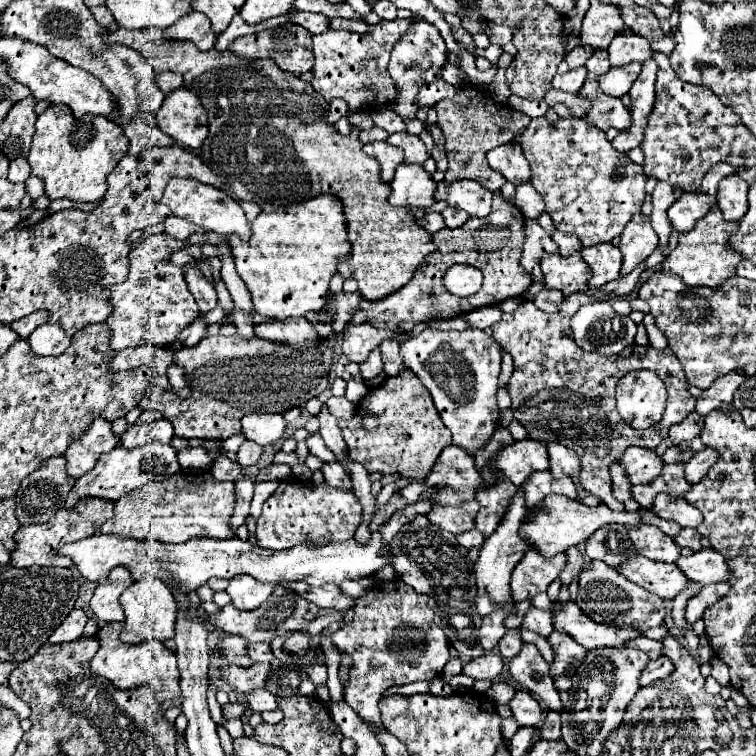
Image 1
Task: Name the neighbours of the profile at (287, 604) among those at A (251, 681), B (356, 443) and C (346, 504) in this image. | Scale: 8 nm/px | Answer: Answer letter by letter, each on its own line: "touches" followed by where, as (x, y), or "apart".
A: apart
B: apart
C: apart

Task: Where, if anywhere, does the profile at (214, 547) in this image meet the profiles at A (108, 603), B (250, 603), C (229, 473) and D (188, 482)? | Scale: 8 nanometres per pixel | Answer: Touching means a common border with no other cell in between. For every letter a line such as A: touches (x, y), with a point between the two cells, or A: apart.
A: touches (113, 568)
B: touches (253, 578)
C: apart
D: touches (167, 541)

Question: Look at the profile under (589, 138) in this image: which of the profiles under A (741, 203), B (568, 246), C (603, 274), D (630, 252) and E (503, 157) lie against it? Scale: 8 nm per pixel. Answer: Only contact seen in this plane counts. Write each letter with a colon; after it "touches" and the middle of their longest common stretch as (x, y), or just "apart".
A: apart
B: touches (571, 233)
C: touches (596, 244)
D: touches (627, 222)
E: touches (526, 159)

